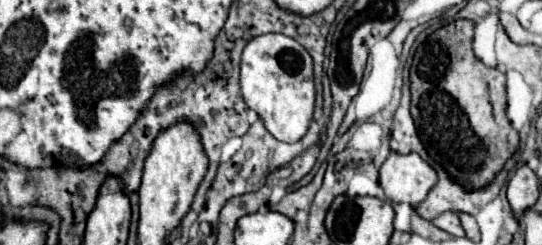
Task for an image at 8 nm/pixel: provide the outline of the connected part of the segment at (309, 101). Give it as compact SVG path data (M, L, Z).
M262 34L252 38L240 62L240 94L248 108L258 112L266 130L282 142L300 140L314 112L313 60L306 48L284 34Z

